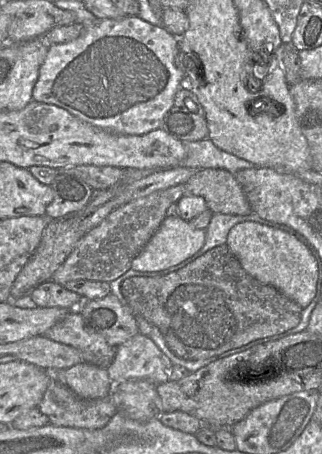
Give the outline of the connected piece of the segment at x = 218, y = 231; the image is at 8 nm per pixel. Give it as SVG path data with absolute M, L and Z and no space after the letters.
M251 211L249 214L246 215L214 213L208 227L205 229L206 230L205 243L197 253L195 253L190 258L186 259L185 261L175 266L169 267L161 271L154 271L154 272L162 272L161 275L148 276L148 277L161 277L170 274L172 272L178 271L181 268L188 265L189 263L196 260L197 258L204 255L212 248L226 244L230 229L236 224L242 222L257 222L266 225L268 227L278 229L278 223L275 222L264 223L265 220L263 220L257 213L253 211Z

